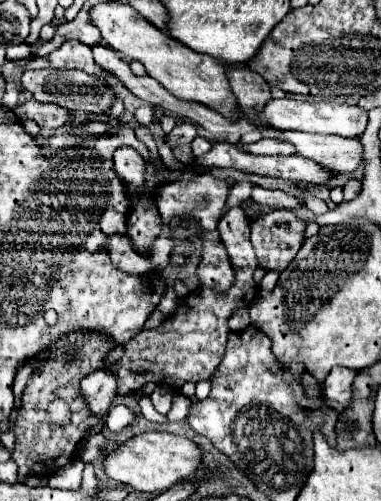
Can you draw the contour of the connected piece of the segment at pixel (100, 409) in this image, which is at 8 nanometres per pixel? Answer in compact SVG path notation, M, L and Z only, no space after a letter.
M94 371L82 379L82 393L92 413L104 417L116 397L116 377L108 371Z

